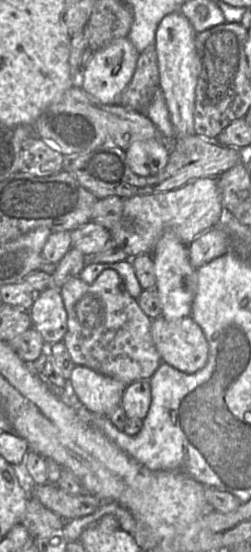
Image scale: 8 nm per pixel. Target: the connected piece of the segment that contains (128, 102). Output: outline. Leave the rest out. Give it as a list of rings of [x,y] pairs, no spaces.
[[[155,43],[140,53],[135,72],[117,105],[144,113],[159,88],[159,68]]]

